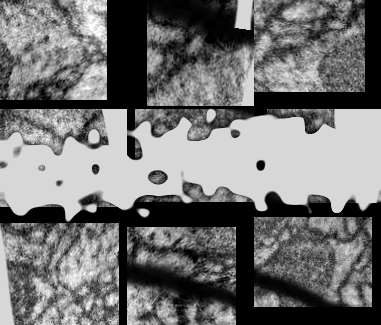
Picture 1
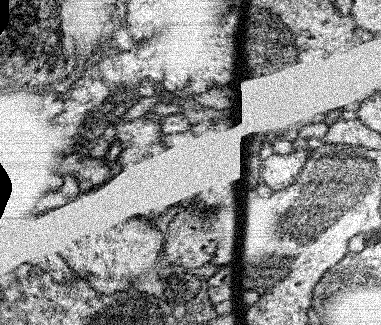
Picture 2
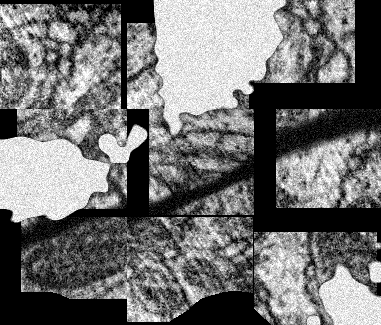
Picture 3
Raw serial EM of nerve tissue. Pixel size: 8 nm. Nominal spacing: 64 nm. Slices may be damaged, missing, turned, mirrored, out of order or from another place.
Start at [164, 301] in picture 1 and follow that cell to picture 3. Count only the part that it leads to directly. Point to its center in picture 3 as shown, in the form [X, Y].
[211, 203]

